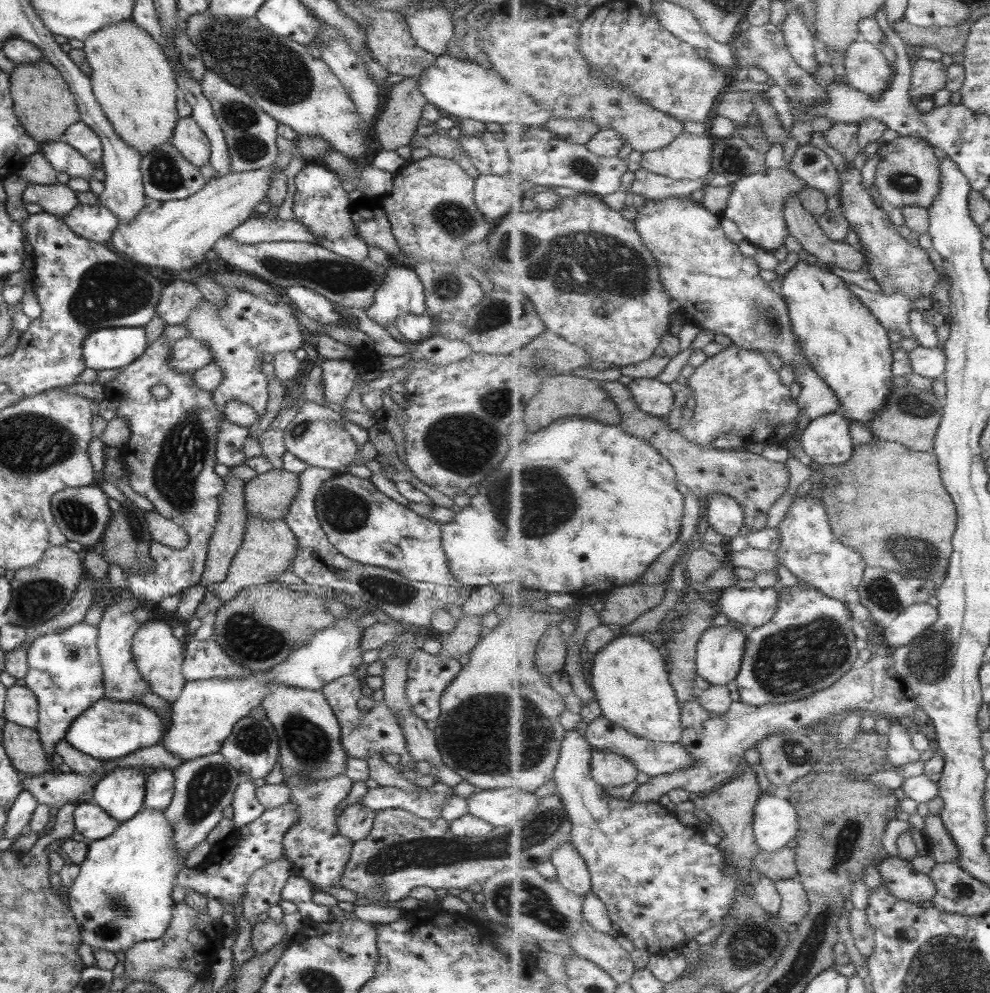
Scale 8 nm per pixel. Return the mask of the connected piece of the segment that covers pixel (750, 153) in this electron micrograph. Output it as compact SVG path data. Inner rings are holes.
M737 135L714 141L712 162L713 173L723 175L731 185L767 170L765 154L753 150L743 137Z

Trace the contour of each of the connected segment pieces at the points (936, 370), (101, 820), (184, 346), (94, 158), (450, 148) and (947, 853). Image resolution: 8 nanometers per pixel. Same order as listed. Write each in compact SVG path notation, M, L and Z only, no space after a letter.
M919 345L910 350L909 358L913 373L922 377L936 379L946 371L947 355L941 347L924 348Z
M79 801L73 809L72 819L75 832L84 836L84 842L105 838L119 824L96 804Z
M190 336L173 342L168 352L168 366L175 372L195 372L210 363L210 350Z
M79 120L65 127L61 140L87 158L87 161L93 163L93 167L98 173L97 181L104 183L101 162L102 147L99 137L85 123Z
M415 130L410 138L409 145L415 146L415 148L426 148L431 155L451 160L453 164L457 164L464 172L471 166L469 159L461 156L463 151L458 140L449 138L446 135L438 135L435 132L427 136L421 136Z
M929 813L925 816L923 836L928 844L928 852L935 863L952 862L958 864L960 848L939 815Z

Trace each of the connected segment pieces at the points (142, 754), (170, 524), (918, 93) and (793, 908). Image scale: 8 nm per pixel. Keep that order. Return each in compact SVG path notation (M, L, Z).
M161 742L131 752L131 754L122 756L118 759L119 768L153 768L153 769L165 769L175 770L179 764L183 764L183 760L169 754L164 748Z
M144 511L147 532L153 542L179 550L188 543L186 532L172 520L159 516L155 511Z
M919 58L913 61L912 98L918 105L923 97L933 97L948 83L948 66L941 60Z
M798 879L776 881L776 887L782 898L780 920L784 925L803 922L811 908L808 892Z

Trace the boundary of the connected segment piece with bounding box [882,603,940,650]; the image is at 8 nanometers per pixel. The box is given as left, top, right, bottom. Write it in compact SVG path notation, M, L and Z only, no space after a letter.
M927 603L908 606L889 626L882 628L884 650L885 642L887 650L907 648L939 620L939 615L938 607Z

